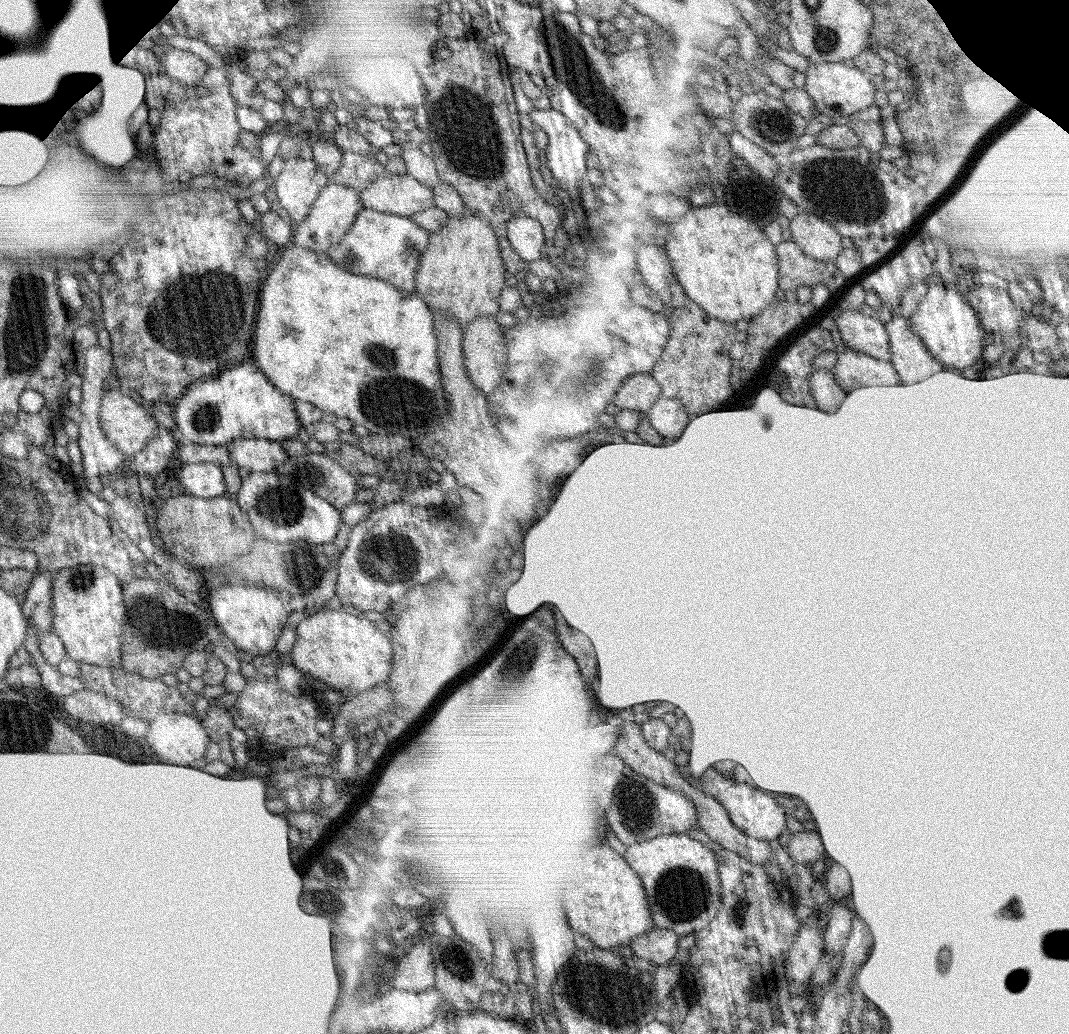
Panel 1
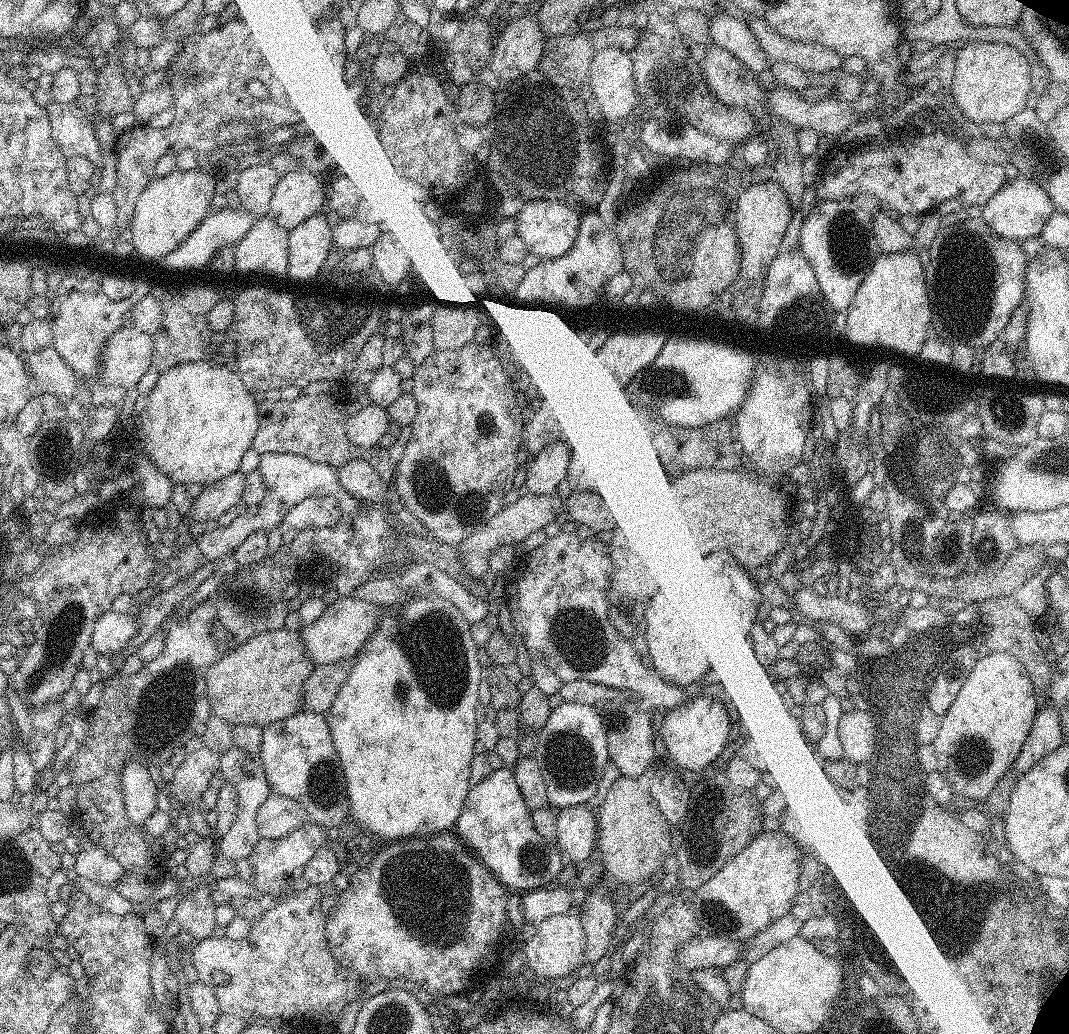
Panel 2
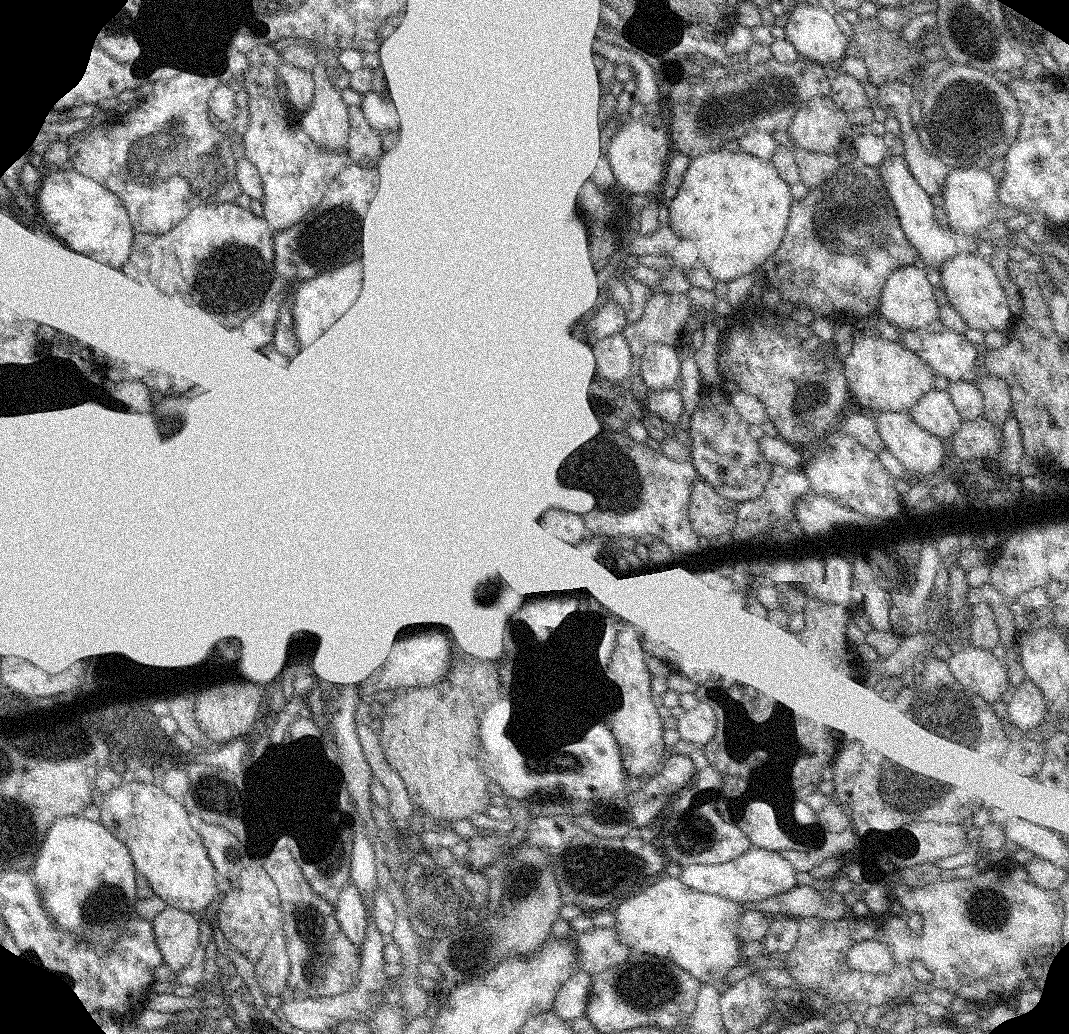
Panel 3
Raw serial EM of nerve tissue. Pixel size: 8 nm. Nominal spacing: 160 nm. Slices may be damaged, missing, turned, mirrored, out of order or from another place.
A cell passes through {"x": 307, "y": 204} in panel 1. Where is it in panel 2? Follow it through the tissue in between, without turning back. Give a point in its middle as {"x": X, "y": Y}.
{"x": 276, "y": 864}

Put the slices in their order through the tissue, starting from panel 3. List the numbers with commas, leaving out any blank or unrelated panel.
3, 2, 1

